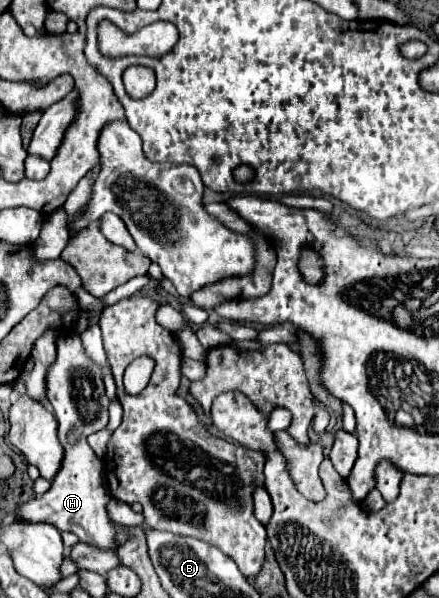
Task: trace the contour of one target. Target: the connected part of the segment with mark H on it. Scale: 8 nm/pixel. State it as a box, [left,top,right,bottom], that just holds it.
[16,332,116,550]

